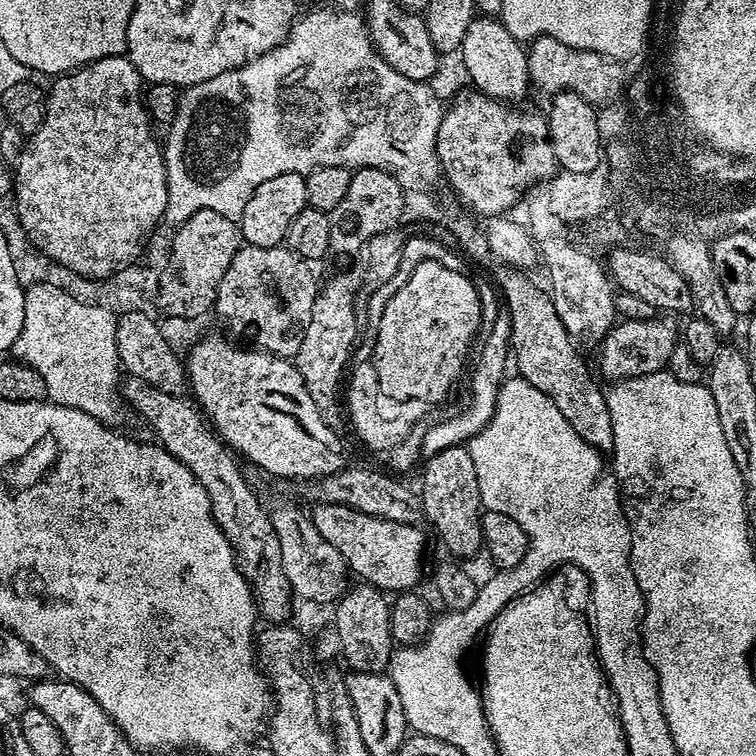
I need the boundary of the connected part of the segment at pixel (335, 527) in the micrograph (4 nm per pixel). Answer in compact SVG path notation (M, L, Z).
M316 504L313 509L310 515L319 534L342 554L349 569L355 575L357 572L361 581L388 594L399 594L417 587L420 571L424 568L424 536L417 525L390 522L362 514L350 506Z

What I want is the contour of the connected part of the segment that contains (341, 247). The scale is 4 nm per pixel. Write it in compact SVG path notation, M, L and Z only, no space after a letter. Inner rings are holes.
M374 167L355 169L345 197L329 213L329 253L334 256L348 252L357 257L374 236L395 229L402 222L404 194L405 189L390 173Z

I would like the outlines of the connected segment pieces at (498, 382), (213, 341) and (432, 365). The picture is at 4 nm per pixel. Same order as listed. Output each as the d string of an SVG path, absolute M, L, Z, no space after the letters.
M506 308L500 310L494 326L486 335L486 342L482 346L470 382L470 402L466 410L464 408L451 419L442 419L440 424L430 426L424 436L422 455L425 459L441 453L442 450L465 445L488 425L490 418L496 413L498 394L507 375L506 362L508 360L509 363L510 360L512 318Z
M208 336L198 341L192 353L186 356L188 388L216 435L233 453L241 457L244 455L262 471L281 476L284 480L315 481L345 467L344 444L336 437L333 425L324 420L322 414L318 414L318 406L314 406L310 390L306 390L306 382L302 382L302 374L296 369L295 363L283 356L274 356L271 352L253 350L251 347L235 348L231 344L233 341L228 340L220 336Z
M434 260L422 261L410 274L409 281L386 302L371 362L374 370L378 370L382 390L396 400L419 400L425 406L443 405L453 391L452 383L464 368L464 359L472 348L476 328L481 327L480 299L475 283L452 267Z

